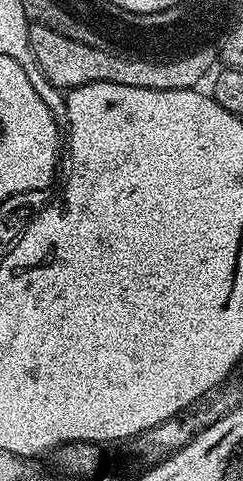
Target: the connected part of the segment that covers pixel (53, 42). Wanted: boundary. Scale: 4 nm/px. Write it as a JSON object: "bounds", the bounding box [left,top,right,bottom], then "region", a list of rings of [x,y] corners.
{"bounds":[31,26,211,91],"region":[[[34,26],[31,35],[35,50],[33,55],[49,83],[58,89],[70,91],[81,87],[85,83],[121,83],[125,87],[145,87],[146,89],[193,89],[199,80],[211,69],[211,53],[203,49],[200,53],[184,52],[181,57],[170,65],[146,65],[143,62],[120,61],[115,57],[107,57],[106,53],[98,53],[93,49],[86,49],[82,45],[74,45],[71,41],[55,33]]]}

